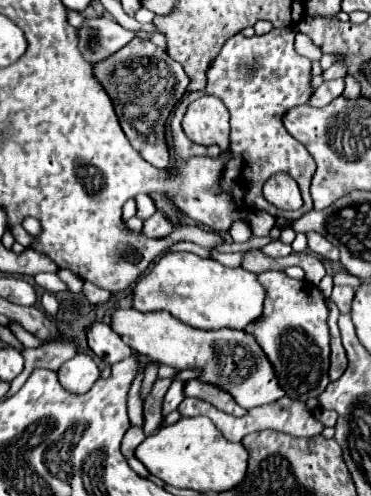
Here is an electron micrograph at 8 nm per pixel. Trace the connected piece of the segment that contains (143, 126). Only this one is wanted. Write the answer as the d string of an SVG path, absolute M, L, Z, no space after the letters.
M135 37L125 49L97 63L93 69L95 77L109 93L121 129L127 135L133 149L137 149L141 157L151 165L167 167L171 163L171 153L165 139L165 125L175 105L187 93L189 85L189 77L183 65L167 57L167 53L157 45Z

